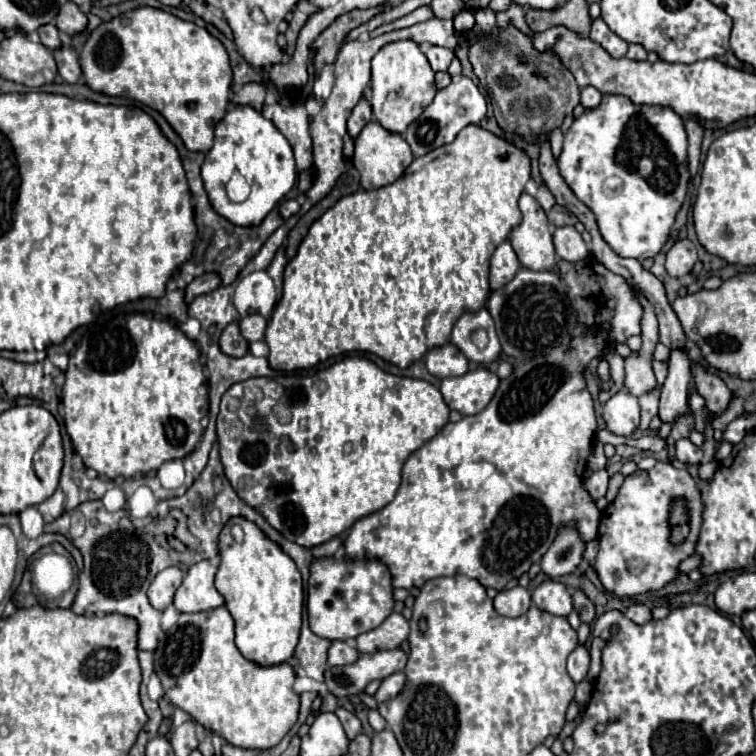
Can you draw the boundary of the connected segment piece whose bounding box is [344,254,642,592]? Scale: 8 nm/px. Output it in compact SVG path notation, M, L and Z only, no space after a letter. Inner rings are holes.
M592 254L580 262L580 264L570 264L570 262L564 262L560 260L558 262L560 266L560 272L562 272L562 280L570 286L570 296L574 300L574 308L578 312L578 326L574 328L574 340L570 342L570 346L566 344L560 344L558 348L552 348L546 356L538 356L530 362L516 362L514 364L514 372L510 378L502 380L492 402L476 416L464 416L462 420L458 422L448 422L440 432L438 436L434 436L432 440L428 440L420 450L416 450L404 464L402 468L402 484L396 492L396 498L384 506L382 510L366 516L366 518L360 518L348 538L344 540L344 550L346 550L346 560L380 560L388 566L390 574L392 574L392 588L422 588L426 580L432 580L432 578L440 578L440 576L456 576L456 574L464 574L468 578L474 578L474 580L480 580L482 586L490 586L490 588L496 588L498 592L504 590L504 586L508 584L508 580L512 578L520 578L524 572L528 572L528 568L534 564L534 562L540 562L540 558L548 552L548 548L552 546L552 542L556 540L560 528L564 526L570 526L570 528L576 528L578 536L582 538L582 542L590 542L596 538L598 534L598 524L600 524L600 510L596 508L594 500L590 498L588 490L584 488L582 484L582 474L586 470L586 460L590 456L590 448L592 448L592 442L594 442L594 434L598 430L598 422L594 418L594 406L592 406L592 398L586 390L586 382L582 378L582 368L590 364L592 358L596 358L600 352L604 352L610 342L608 342L608 336L602 332L602 322L610 322L612 324L612 338L616 342L626 342L628 336L632 334L640 334L640 318L642 318L642 306L638 304L638 300L634 300L634 292L632 292L631 286L626 282L622 276L616 276L612 274L610 270L602 268L602 264L598 264ZM582 328L588 328L590 332L594 332L596 336L590 336L590 338L584 338L580 332Z

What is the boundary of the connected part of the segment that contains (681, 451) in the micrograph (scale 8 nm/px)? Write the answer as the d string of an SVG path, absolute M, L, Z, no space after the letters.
M682 438L676 442L676 458L682 464L700 464L702 450L698 446L694 446L688 438Z

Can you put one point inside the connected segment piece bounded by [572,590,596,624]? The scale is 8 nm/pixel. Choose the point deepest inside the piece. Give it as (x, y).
(585, 608)

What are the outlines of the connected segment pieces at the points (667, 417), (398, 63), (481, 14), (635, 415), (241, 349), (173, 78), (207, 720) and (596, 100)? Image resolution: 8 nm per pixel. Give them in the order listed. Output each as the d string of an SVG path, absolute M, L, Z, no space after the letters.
M670 350L668 362L668 376L662 384L660 396L660 420L666 424L674 424L676 420L690 414L688 404L688 384L690 384L690 362L686 352Z
M412 40L392 42L380 48L372 58L372 112L374 120L392 134L404 134L406 128L426 110L434 100L434 72L422 54L420 46Z
M490 8L479 9L475 12L476 25L486 33L490 33L496 24L496 13Z
M628 390L616 392L604 404L604 422L606 428L618 436L632 436L640 422L640 406L638 398Z
M236 322L228 324L224 328L224 332L220 336L220 350L232 358L242 358L248 354L248 342L242 338Z
M138 8L110 22L102 22L96 30L92 30L82 48L80 64L84 82L94 92L138 100L152 110L158 110L182 138L184 146L192 152L208 152L212 148L214 124L222 120L230 102L232 68L222 42L210 36L206 28L184 22L156 8Z
M224 606L208 612L180 614L176 626L168 632L168 640L162 650L162 656L154 660L154 672L162 682L164 698L172 706L188 712L194 722L226 738L226 742L238 748L246 748L246 750L274 748L298 718L300 700L298 694L294 694L292 690L296 678L294 668L288 662L264 668L246 660L234 644L234 620Z
M586 86L582 90L582 96L580 96L580 104L586 108L586 110L592 110L592 108L598 108L600 106L600 100L602 100L602 94L594 88L594 86Z

